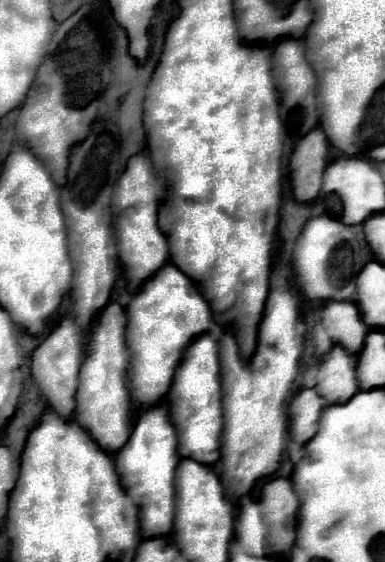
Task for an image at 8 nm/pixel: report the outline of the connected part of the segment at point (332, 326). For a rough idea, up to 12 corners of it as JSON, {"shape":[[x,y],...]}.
{"shape":[[328,301],[322,325],[336,345],[360,353],[368,327],[352,301]]}

